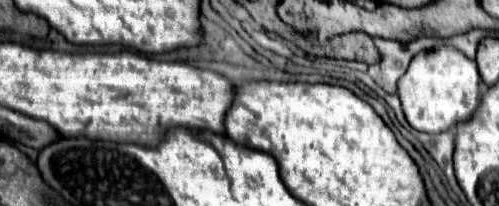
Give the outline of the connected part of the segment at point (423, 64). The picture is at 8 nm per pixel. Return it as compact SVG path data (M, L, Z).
M442 44L412 58L406 74L398 82L398 94L404 116L414 130L440 134L474 114L480 102L480 74L474 60L466 58L458 48Z

